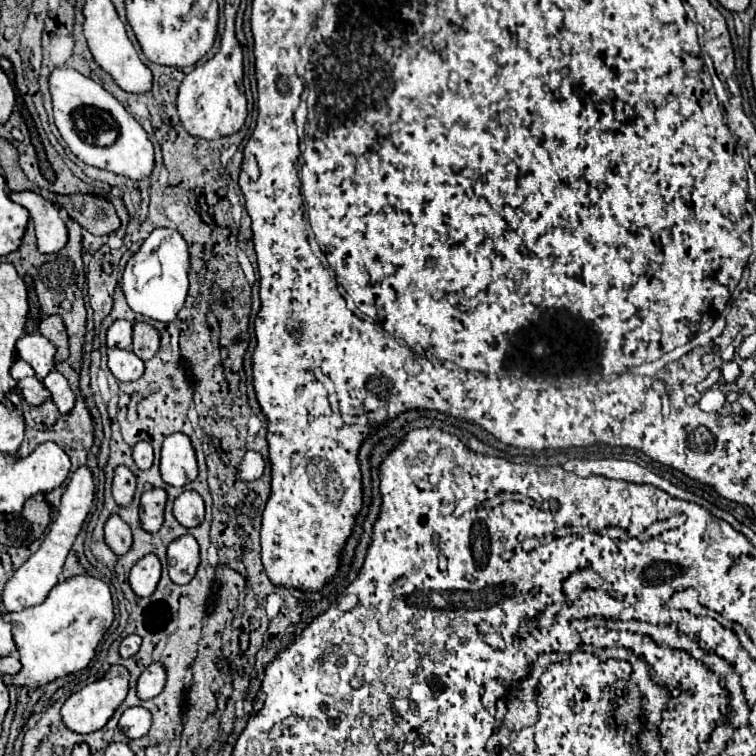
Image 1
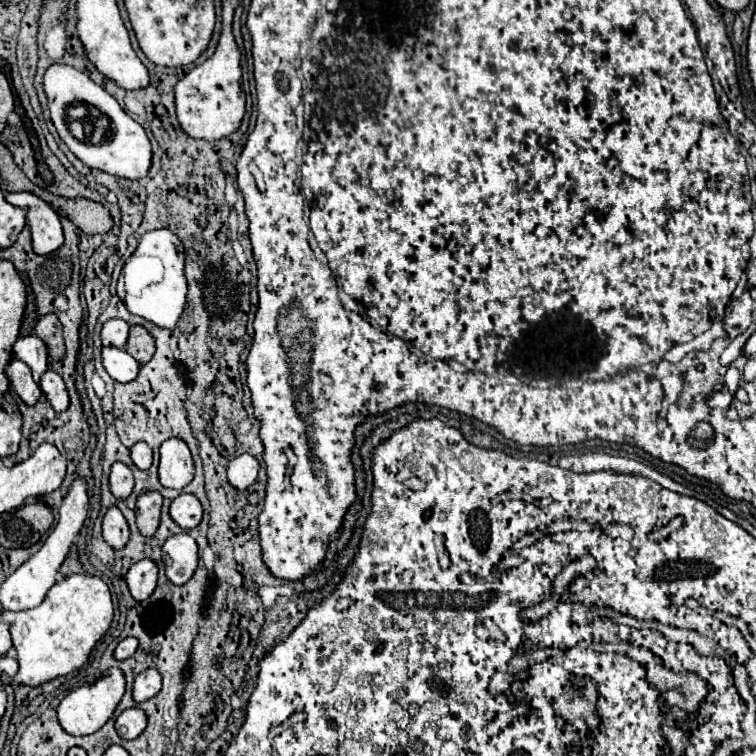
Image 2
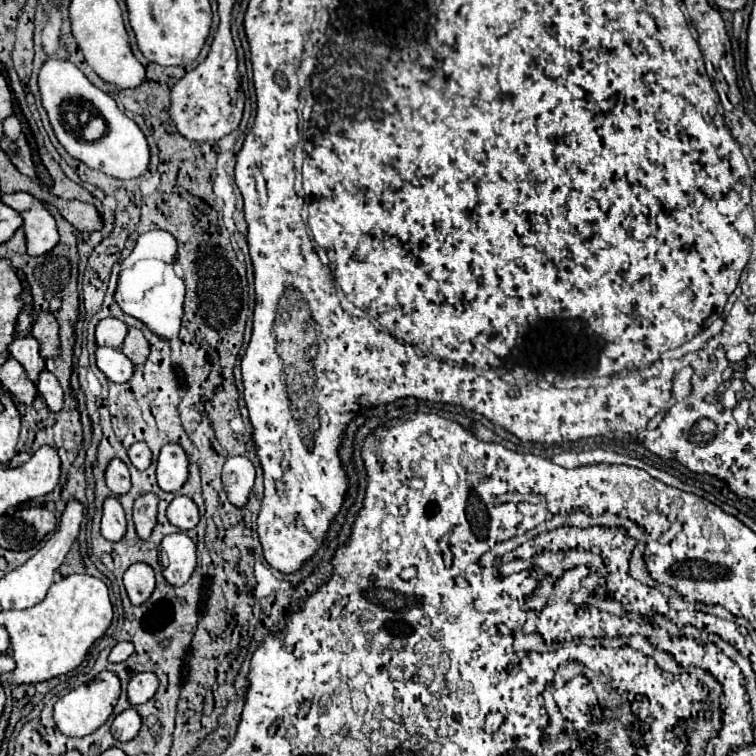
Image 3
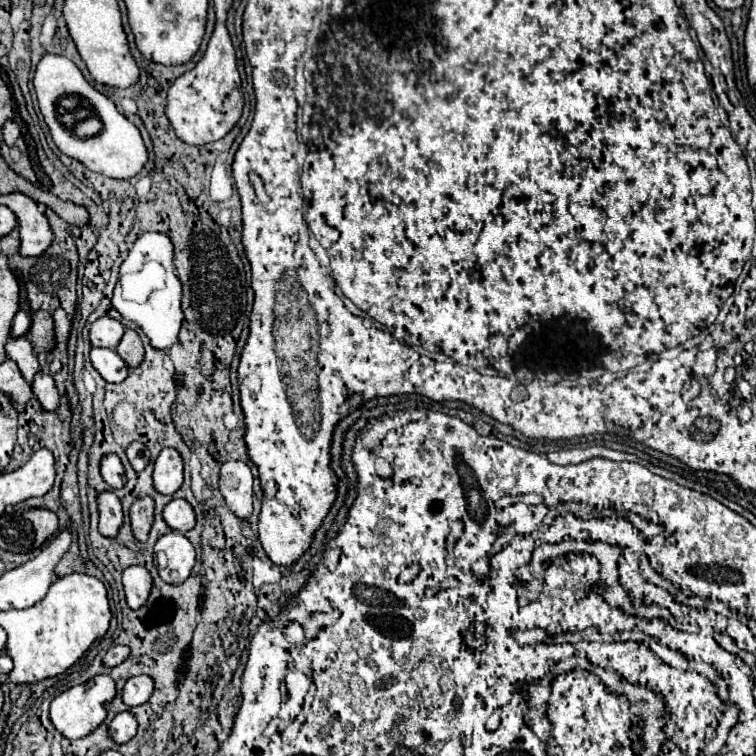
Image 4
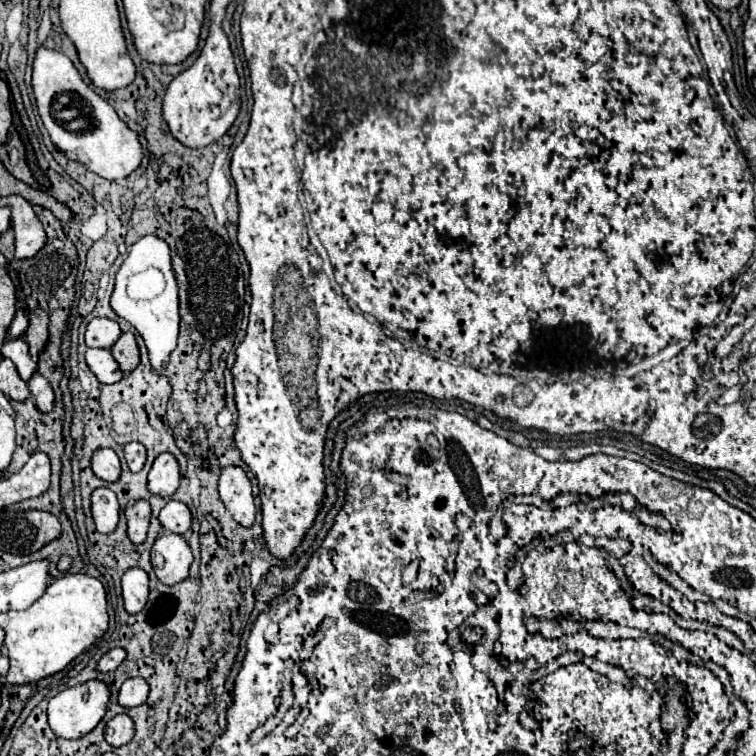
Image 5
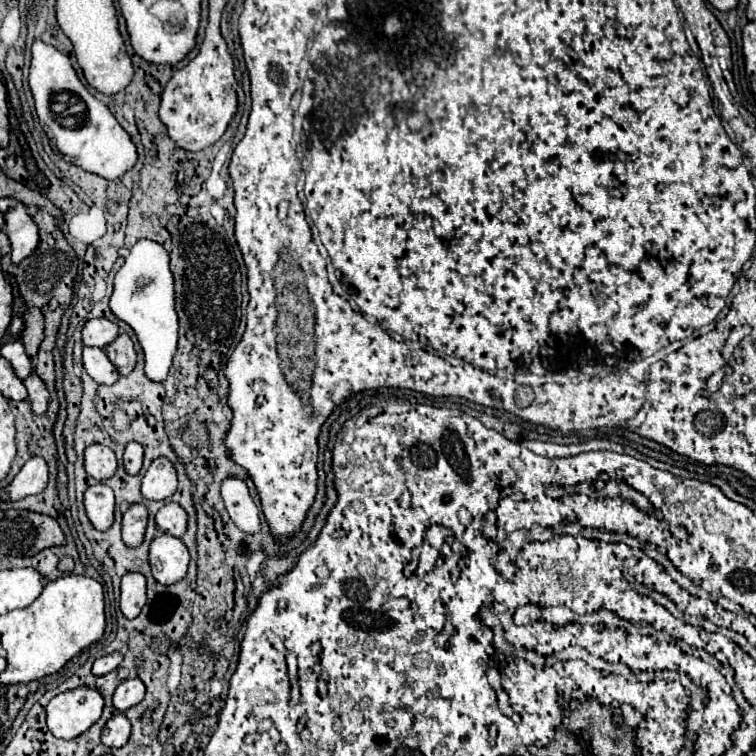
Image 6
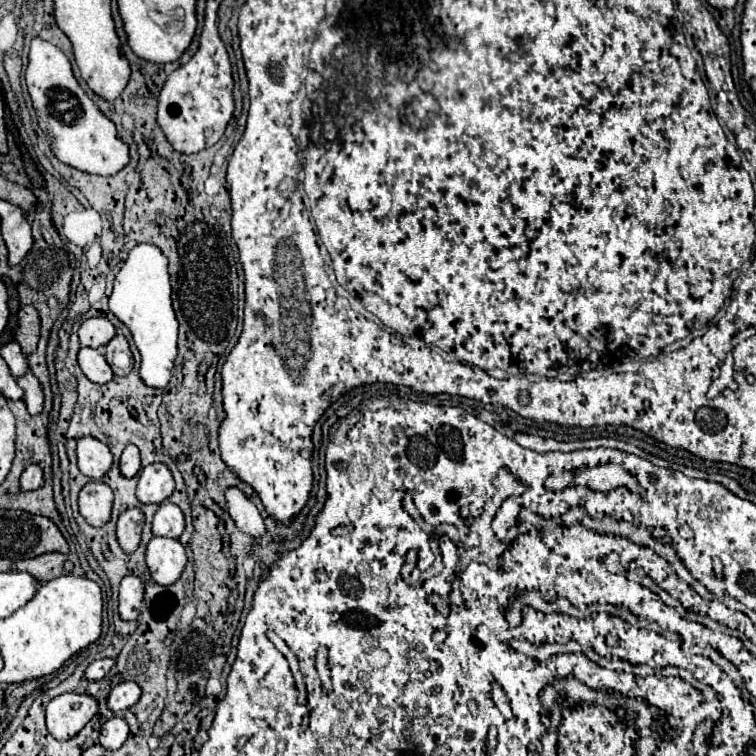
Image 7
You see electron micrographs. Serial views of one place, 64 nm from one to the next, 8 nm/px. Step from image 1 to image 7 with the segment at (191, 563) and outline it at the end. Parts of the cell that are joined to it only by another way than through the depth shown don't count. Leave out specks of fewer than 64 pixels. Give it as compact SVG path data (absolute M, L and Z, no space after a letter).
M154 536L148 542L146 564L148 564L152 578L160 586L170 586L172 582L176 582L182 576L186 562L188 562L188 556L180 540Z

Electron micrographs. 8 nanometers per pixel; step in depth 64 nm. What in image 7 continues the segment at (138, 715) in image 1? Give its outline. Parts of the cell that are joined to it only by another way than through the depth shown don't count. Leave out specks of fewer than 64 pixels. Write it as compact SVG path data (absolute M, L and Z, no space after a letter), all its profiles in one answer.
M114 716L100 730L100 744L106 750L118 750L128 738L128 722L122 716Z

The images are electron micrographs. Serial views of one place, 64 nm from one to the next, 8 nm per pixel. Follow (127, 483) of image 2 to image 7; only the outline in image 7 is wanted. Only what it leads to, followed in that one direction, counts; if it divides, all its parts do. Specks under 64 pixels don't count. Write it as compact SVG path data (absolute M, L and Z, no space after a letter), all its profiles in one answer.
M96 438L78 440L78 468L82 474L100 480L112 468L114 456L110 448Z

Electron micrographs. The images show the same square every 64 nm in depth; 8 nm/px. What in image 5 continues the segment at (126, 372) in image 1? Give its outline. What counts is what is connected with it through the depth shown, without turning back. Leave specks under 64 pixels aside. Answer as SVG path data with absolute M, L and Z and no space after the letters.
M88 348L86 362L102 384L116 384L116 382L120 382L120 378L124 378L124 374L122 374L120 366L116 366L116 360L112 358L110 350Z

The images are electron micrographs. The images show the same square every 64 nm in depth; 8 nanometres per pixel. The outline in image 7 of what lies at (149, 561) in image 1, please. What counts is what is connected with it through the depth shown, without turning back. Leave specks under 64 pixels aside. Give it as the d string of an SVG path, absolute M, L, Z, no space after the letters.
M124 576L120 582L118 612L122 620L136 620L144 600L144 580L140 576Z

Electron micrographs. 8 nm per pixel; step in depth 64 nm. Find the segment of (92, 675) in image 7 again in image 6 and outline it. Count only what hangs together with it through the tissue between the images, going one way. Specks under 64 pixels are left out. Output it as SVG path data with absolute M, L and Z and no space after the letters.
M112 652L112 654L106 654L106 656L98 658L98 660L94 662L94 666L92 666L92 674L94 674L94 676L104 676L104 674L116 670L116 668L120 666L122 658L124 658L124 656L122 656L120 652Z

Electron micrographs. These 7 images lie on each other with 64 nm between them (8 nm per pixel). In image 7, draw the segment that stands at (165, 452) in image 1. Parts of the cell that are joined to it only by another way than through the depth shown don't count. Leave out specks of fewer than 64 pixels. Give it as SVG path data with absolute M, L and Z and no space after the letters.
M154 462L146 466L140 474L140 482L136 488L136 496L144 504L160 504L168 500L174 492L172 472L162 462Z

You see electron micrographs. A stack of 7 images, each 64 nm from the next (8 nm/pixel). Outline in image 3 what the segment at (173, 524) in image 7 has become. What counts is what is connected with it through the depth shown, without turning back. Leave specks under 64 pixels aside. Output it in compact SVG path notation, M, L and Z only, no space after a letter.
M176 496L172 500L172 504L168 506L168 512L166 512L168 520L180 528L180 530L190 530L194 528L198 522L200 522L200 512L198 512L198 506L192 498L188 496Z

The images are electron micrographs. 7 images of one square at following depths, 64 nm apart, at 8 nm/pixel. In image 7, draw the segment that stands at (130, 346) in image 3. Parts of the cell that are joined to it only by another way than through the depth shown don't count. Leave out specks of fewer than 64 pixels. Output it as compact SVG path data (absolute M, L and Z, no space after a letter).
M114 336L104 346L104 354L106 354L106 360L112 366L116 376L126 376L134 366L134 358L132 358L132 352L130 352L128 340L124 336Z

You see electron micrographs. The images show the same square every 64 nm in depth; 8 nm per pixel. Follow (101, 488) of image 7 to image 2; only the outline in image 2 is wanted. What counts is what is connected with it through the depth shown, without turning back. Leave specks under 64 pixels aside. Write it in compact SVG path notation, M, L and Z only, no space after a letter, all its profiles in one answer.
M110 508L106 512L104 522L102 522L102 534L104 534L104 540L114 550L122 550L128 544L130 530L128 530L128 524L126 524L126 520L118 508Z

